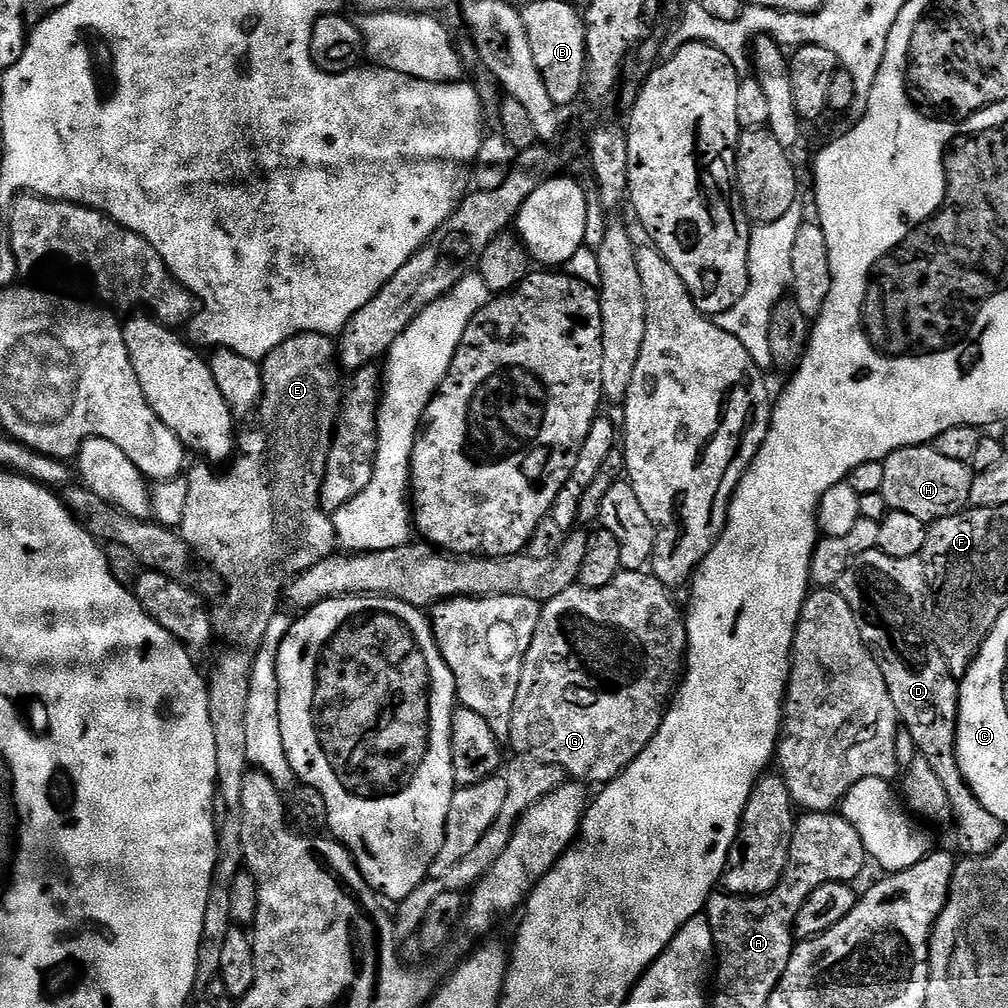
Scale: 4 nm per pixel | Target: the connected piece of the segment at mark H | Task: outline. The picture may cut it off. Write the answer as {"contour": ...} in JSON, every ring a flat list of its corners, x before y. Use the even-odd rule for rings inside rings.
{"contour":[[931,443,894,450,884,457,882,463,886,475,882,477,879,492,882,498,886,498,891,511,922,518,922,522,930,526,936,520,957,516,969,507,973,469,968,464,954,462,954,458,945,458,943,454,938,454]]}

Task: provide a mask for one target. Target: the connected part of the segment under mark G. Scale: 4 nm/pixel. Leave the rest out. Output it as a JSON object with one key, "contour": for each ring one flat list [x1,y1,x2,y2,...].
{"contour":[[621,571,610,582,610,586,601,588,575,587,558,594,558,598,547,601,541,607,540,621,536,627,534,638,530,642,530,650,524,655,522,678,518,682,518,694,514,698,514,718,510,722,510,747,513,753,538,758,542,762,550,762,554,766,562,766,562,770,573,781,585,785,603,786,609,784,614,777,621,776,634,758,646,750,646,746,658,734,658,726,662,726,664,713,683,677,688,655,688,626,685,617,676,609,672,601,673,593,664,587,658,577,642,572]]}

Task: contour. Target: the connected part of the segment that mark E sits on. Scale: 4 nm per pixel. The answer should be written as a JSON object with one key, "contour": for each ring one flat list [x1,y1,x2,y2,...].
{"contour":[[299,332,296,336,291,336,286,342,282,342,282,346,278,346,268,356,265,356,262,361,264,370,264,397,261,400,261,405,255,413,254,419,251,421,252,428,248,428,239,433,234,459,227,465,228,472,220,472,224,470,217,470,211,463,196,462,196,464,187,469,186,483,188,486,188,507,178,525,178,531,189,544,192,545,195,555,200,556,217,572,218,575,224,579,224,584,228,589,224,592,224,601,221,602,217,608,212,612,212,623,214,625,215,635,218,640,224,643,224,649,220,652,220,657,216,660,216,665,212,668,212,673,207,673,206,683,208,685,208,705,210,706,210,722,214,726,214,748,218,754,218,774,216,775,216,786,218,789,218,800,222,805,222,815,218,820,218,839,220,845,216,851,216,869,212,875,212,889,208,895,208,905,206,906,206,918,202,926,202,938,200,939,200,961,198,962,198,970,196,971,197,985,207,986,212,984,218,979,220,974,220,967,222,966,222,946,226,946,226,934,234,927,232,923,232,915,230,914,230,888,234,886,234,878,238,878,238,874,245,867,244,863,244,847,242,846,242,786,244,780,247,778,250,765,248,763,248,755,246,754,246,702,250,699,250,682,252,681,252,667,256,661,256,655,260,652,262,642,266,638,266,630,270,626,270,622,275,616,278,615,276,608,282,604,282,597,285,595,288,583,294,579,295,576,300,576,306,570,310,570,310,566,314,566,318,562,322,562,328,556,333,555,337,551,338,541,336,539,336,526,333,517,325,512,320,506,320,495,322,494,322,482,326,474,326,464,330,458,332,450,332,438,336,435,336,425,340,419,340,405,342,403,342,384,340,388,340,376,342,377,342,369,340,361,336,359,336,340,332,336,323,336,317,332]]}

